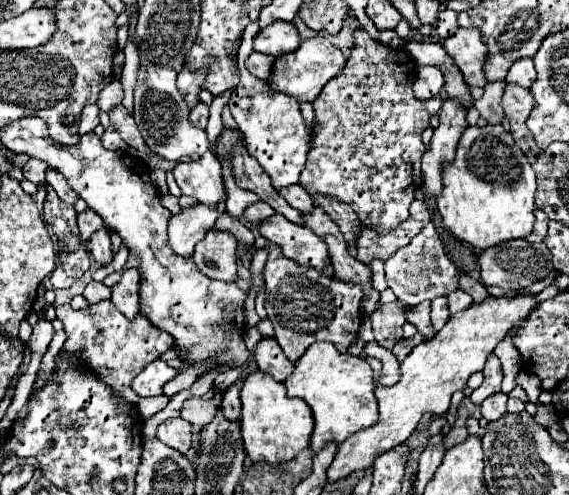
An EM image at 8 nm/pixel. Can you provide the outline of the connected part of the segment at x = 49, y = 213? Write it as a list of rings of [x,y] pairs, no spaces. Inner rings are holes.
[[[47,186],[47,198],[43,208],[43,218],[59,240],[59,258],[57,268],[51,274],[51,284],[55,288],[69,288],[77,282],[91,266],[87,248],[77,232],[77,212],[73,206],[67,206],[59,200],[51,186]]]

